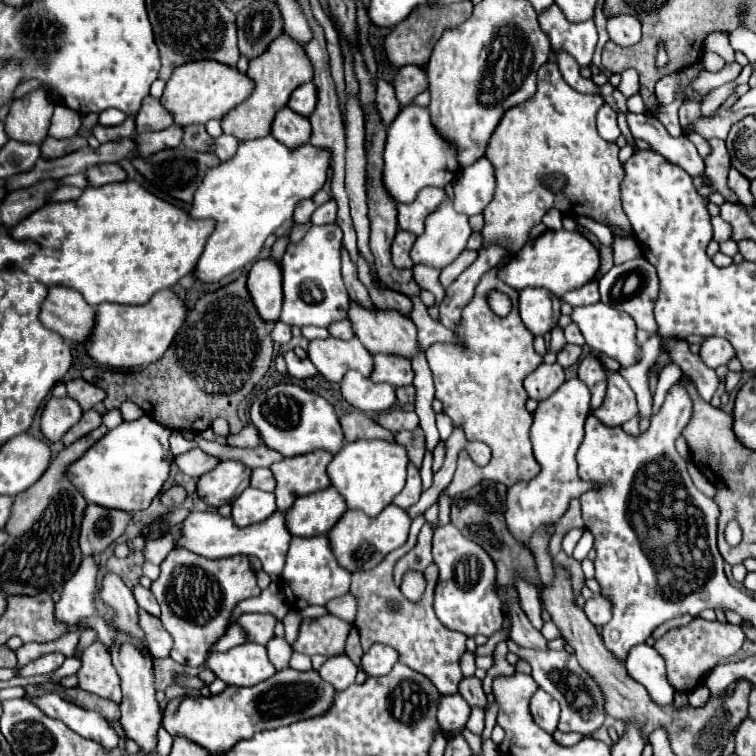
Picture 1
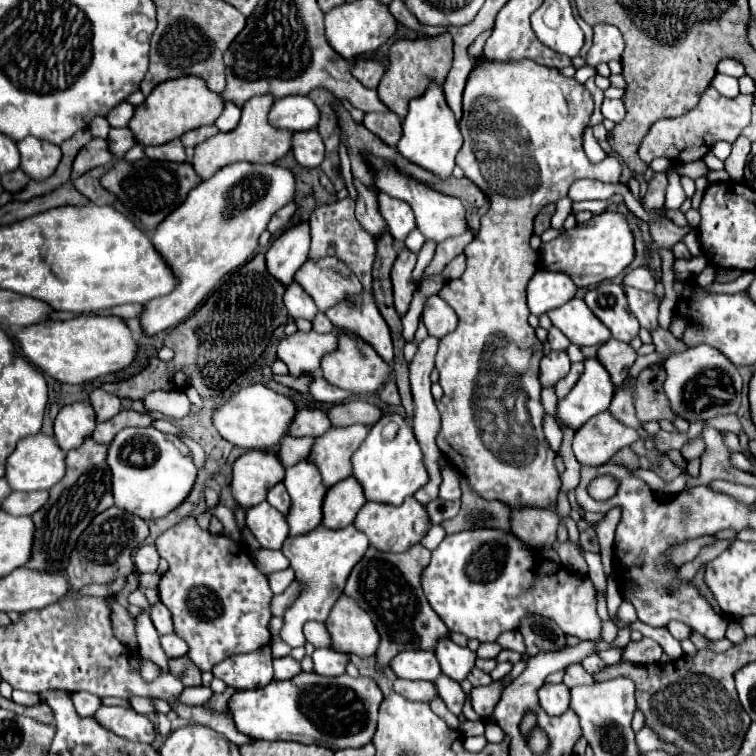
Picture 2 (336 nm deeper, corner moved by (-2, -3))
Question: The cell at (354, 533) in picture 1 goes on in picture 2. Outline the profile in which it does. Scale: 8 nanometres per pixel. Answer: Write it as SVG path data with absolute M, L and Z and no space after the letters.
M410 496L400 506L366 502L364 508L360 508L354 524L368 536L370 546L374 546L378 550L388 550L388 552L406 552L410 546L418 544L426 536L426 532L430 528L430 516L428 516L426 508L414 496Z

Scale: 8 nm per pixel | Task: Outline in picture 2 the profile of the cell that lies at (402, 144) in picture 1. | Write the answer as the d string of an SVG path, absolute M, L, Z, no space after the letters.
M432 84L420 98L410 100L408 116L402 122L402 138L398 142L398 152L410 162L438 174L440 178L448 178L454 170L454 158L462 148L462 134L454 120L454 112L448 108L444 100L444 92L440 86Z

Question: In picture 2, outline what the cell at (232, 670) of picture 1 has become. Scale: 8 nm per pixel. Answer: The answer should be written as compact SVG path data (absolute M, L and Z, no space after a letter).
M264 646L256 652L244 656L230 656L212 668L212 674L236 690L264 688L272 682L272 654L270 646Z

